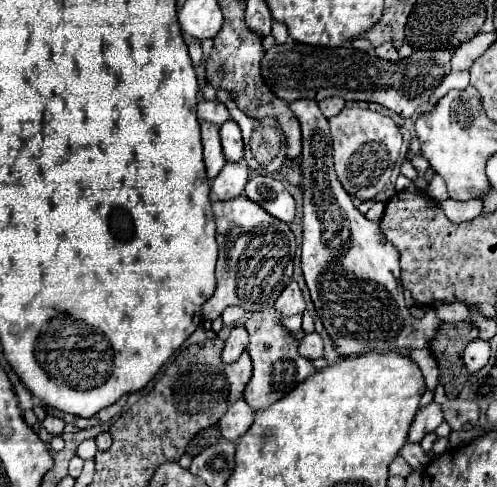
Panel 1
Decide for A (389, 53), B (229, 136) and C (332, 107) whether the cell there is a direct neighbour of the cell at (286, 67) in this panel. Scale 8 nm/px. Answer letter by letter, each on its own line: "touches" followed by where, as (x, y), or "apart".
A: touches (383, 58)
B: apart
C: touches (333, 95)

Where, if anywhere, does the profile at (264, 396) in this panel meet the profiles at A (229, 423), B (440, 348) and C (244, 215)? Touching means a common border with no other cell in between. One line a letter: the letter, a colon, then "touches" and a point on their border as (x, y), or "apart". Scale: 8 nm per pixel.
A: touches (248, 405)
B: apart
C: touches (259, 310)

